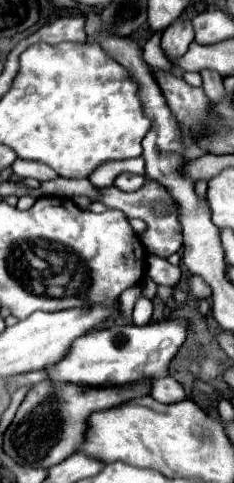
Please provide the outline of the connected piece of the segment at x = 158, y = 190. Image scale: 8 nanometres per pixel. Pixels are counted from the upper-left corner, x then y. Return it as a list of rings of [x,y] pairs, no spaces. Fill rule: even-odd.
[[[146,181],[144,187],[140,187],[138,191],[132,191],[132,193],[124,193],[124,191],[116,189],[114,185],[106,187],[106,189],[102,189],[102,203],[108,207],[124,211],[126,217],[138,217],[148,225],[148,229],[140,235],[140,239],[150,253],[156,253],[160,257],[168,257],[168,255],[180,251],[182,229],[178,223],[178,207],[176,207],[174,199],[170,197],[170,193],[160,183]]]

